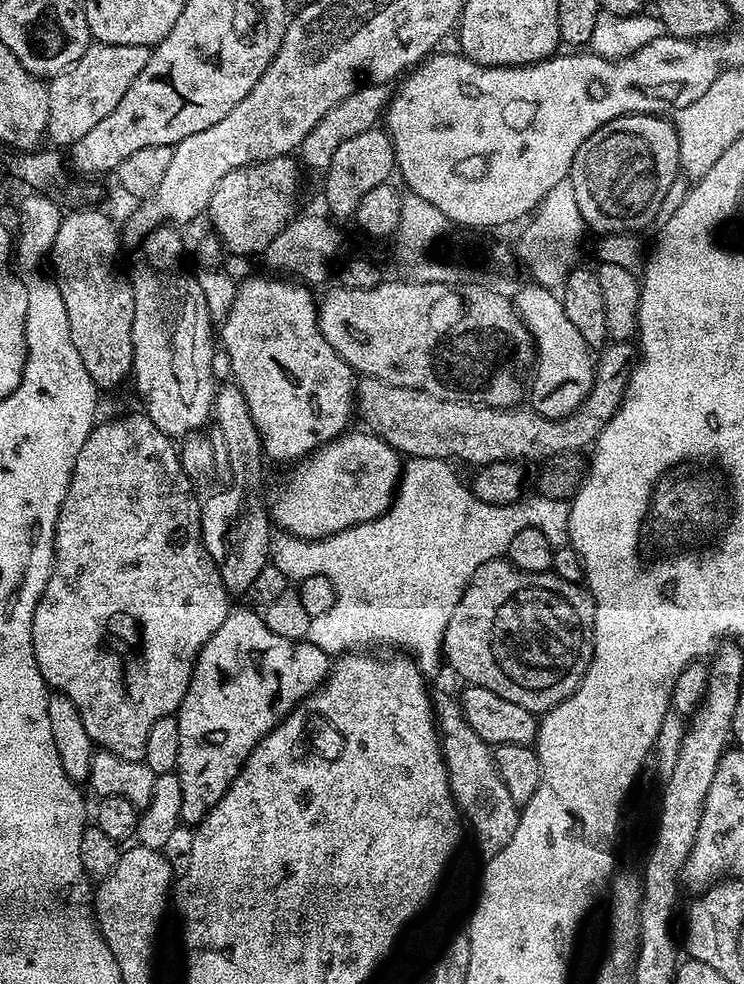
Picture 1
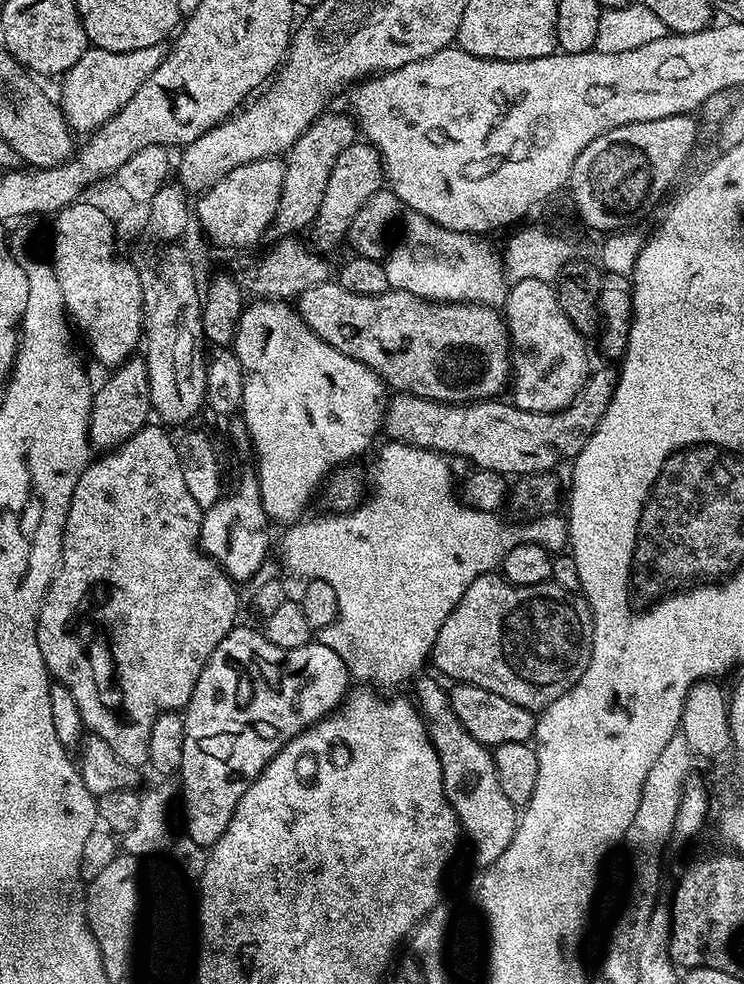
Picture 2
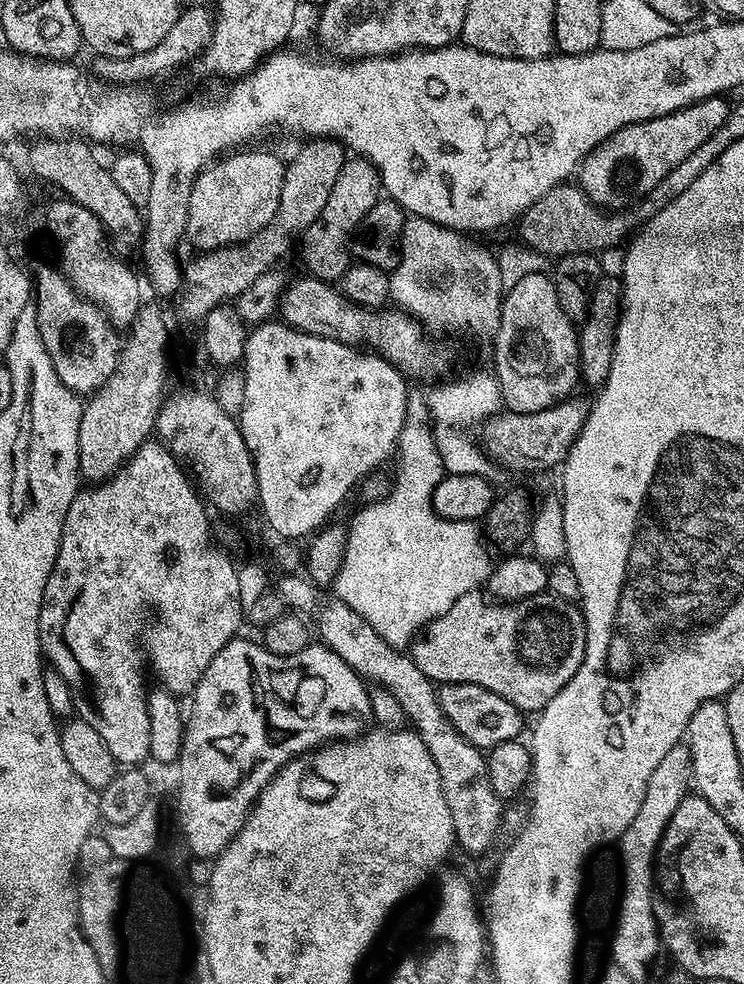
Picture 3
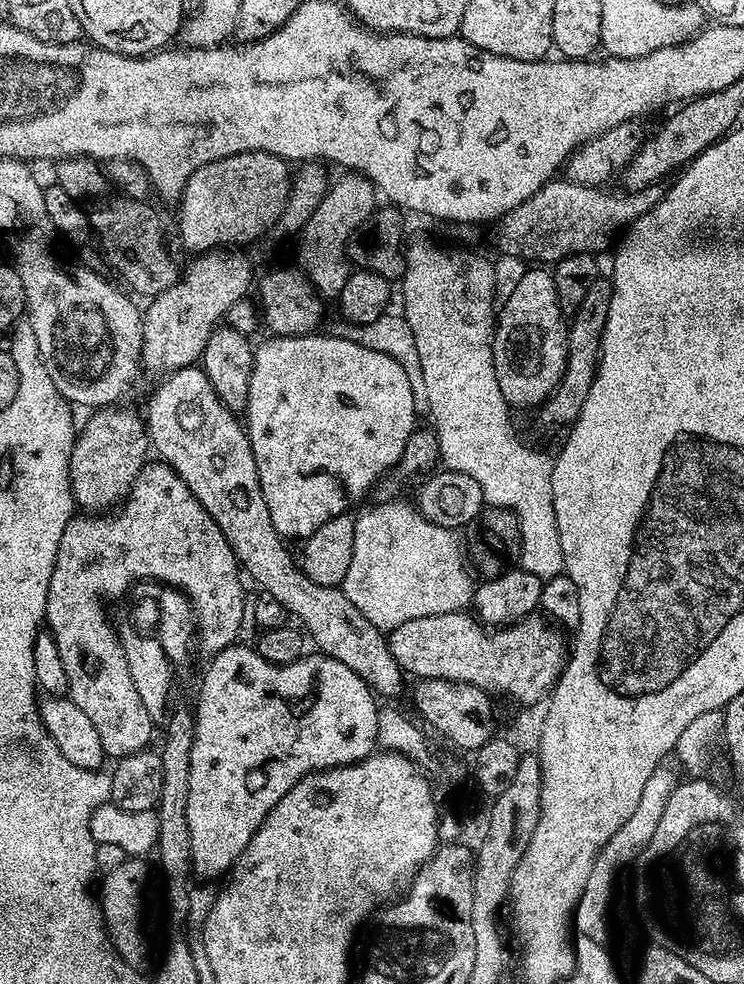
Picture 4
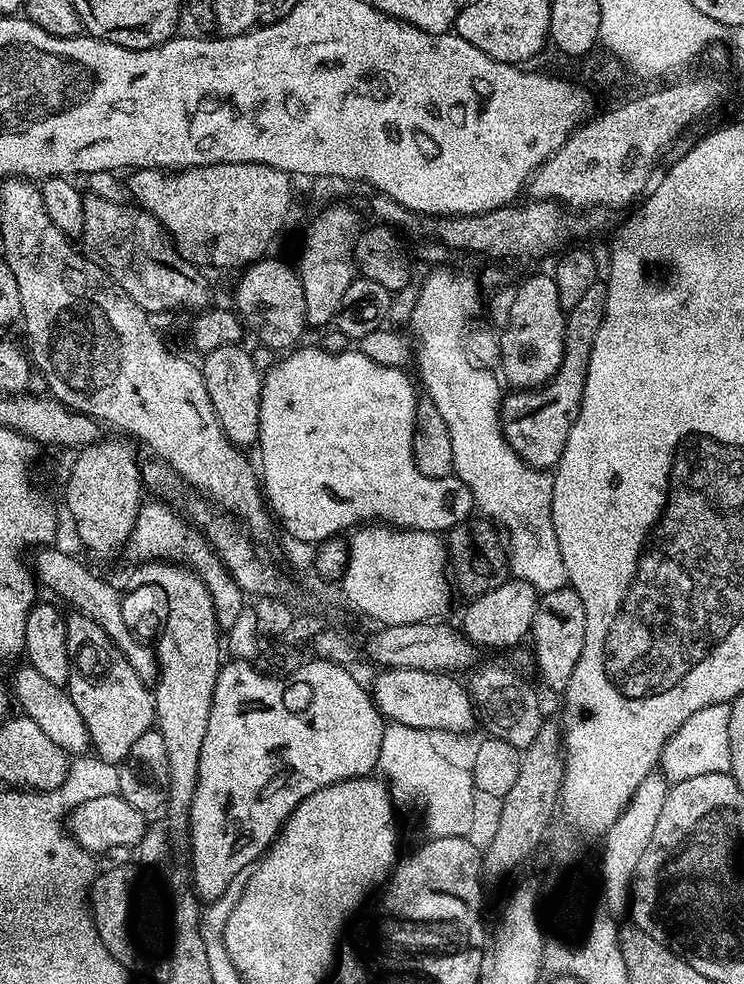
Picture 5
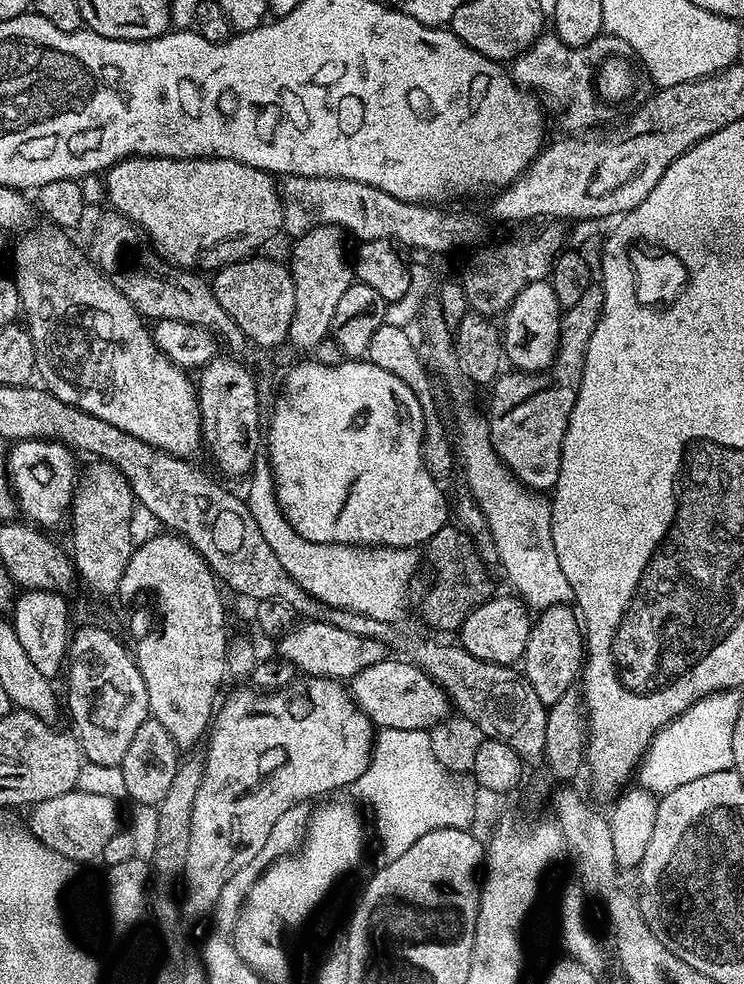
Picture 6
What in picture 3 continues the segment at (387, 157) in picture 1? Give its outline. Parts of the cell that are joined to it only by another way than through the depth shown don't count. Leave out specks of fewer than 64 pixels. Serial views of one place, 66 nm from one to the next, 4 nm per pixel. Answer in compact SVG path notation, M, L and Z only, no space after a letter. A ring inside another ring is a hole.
M363 158L345 159L322 214L302 233L304 245L300 248L300 256L311 275L325 282L336 282L346 274L350 263L350 241L381 196L380 173L375 166Z

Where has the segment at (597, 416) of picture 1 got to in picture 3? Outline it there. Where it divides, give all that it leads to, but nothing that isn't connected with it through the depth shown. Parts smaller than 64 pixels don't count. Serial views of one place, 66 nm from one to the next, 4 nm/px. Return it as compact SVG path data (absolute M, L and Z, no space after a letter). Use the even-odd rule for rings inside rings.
M569 398L561 400L553 408L546 410L538 410L537 412L527 412L526 414L518 414L517 412L509 412L501 410L494 416L489 416L483 425L484 440L482 436L482 448L487 452L493 461L496 460L500 464L505 464L508 468L522 468L524 470L536 470L538 468L552 468L563 465L565 458L568 457L570 446L574 446L574 442L578 438L578 434L582 430L582 426L588 417L589 401L576 400L577 398Z

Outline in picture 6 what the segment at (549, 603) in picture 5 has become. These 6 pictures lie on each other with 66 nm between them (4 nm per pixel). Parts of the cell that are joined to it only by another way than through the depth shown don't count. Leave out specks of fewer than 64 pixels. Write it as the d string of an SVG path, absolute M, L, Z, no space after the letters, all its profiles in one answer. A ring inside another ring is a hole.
M568 604L550 606L533 619L522 657L522 665L524 664L522 676L528 681L534 694L538 694L541 703L551 706L558 702L558 698L562 698L562 694L573 691L572 683L575 680L577 683L585 659L586 636L577 613Z

